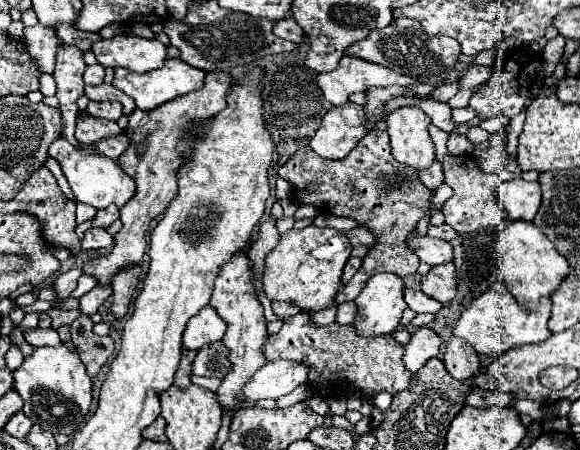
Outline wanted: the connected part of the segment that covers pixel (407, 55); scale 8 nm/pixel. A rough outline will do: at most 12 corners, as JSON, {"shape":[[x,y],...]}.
{"shape":[[397,18],[345,54],[435,88],[459,80],[459,42]]}

